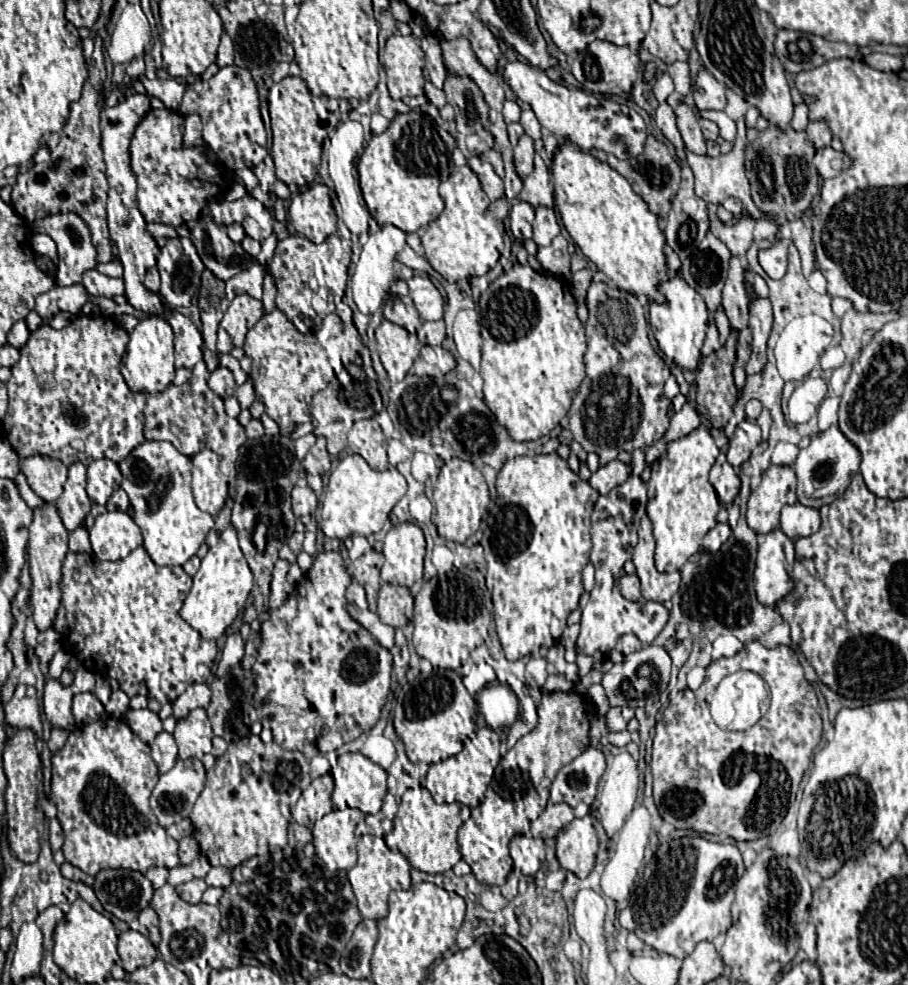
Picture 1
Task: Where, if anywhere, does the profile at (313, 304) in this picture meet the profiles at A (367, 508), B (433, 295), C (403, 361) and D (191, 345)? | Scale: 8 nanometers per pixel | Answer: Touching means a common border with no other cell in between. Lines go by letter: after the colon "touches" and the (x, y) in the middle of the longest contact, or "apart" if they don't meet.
A: apart
B: apart
C: apart
D: apart

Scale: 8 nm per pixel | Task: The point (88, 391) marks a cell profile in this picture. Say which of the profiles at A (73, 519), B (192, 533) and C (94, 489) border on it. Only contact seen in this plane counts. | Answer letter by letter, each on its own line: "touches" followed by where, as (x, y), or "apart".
A: touches (77, 462)
B: touches (131, 450)
C: touches (103, 458)

